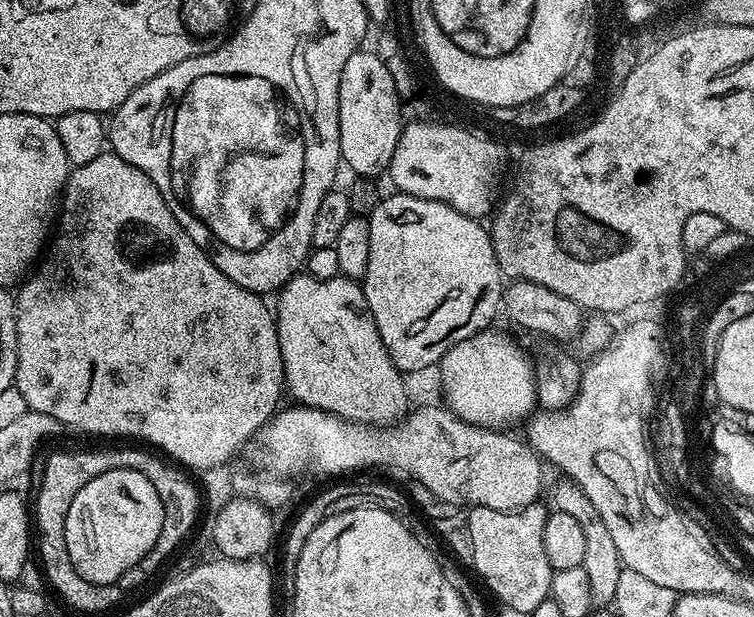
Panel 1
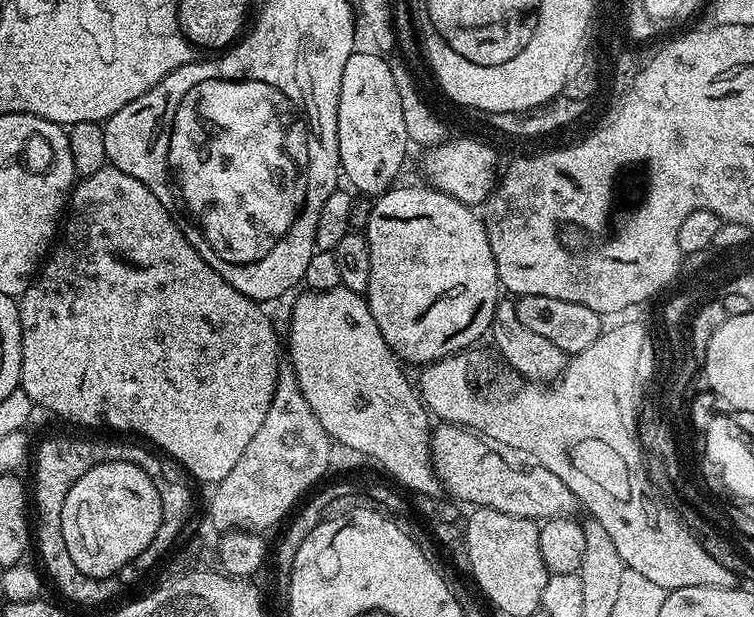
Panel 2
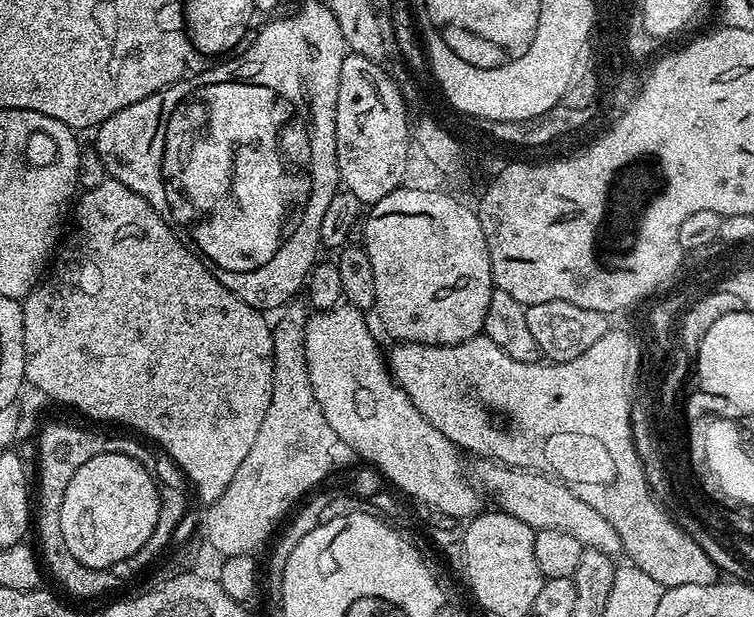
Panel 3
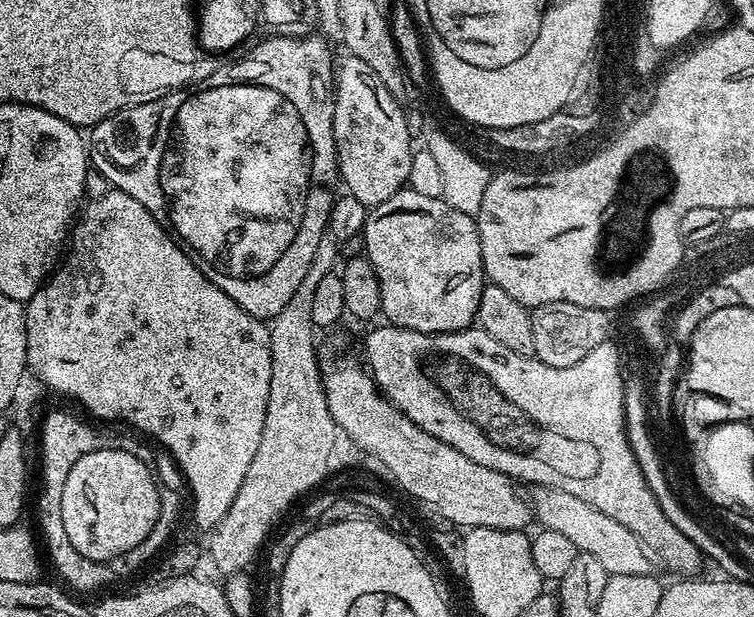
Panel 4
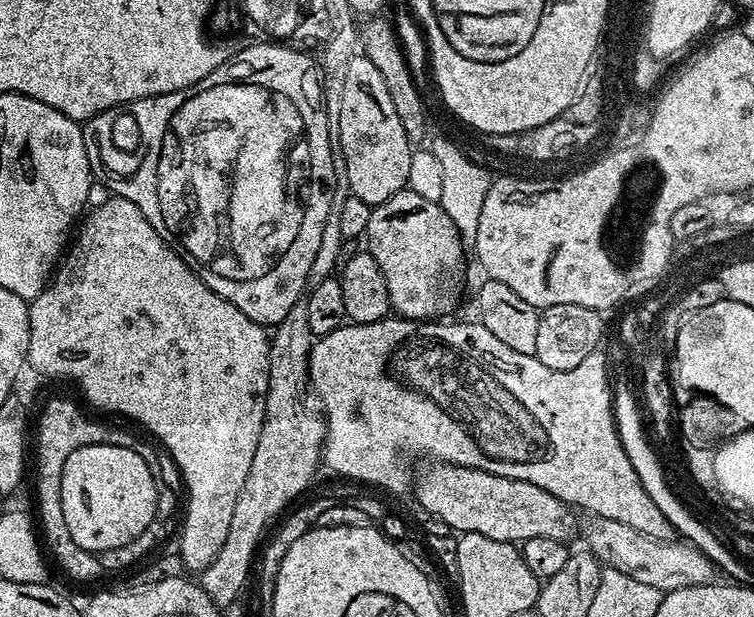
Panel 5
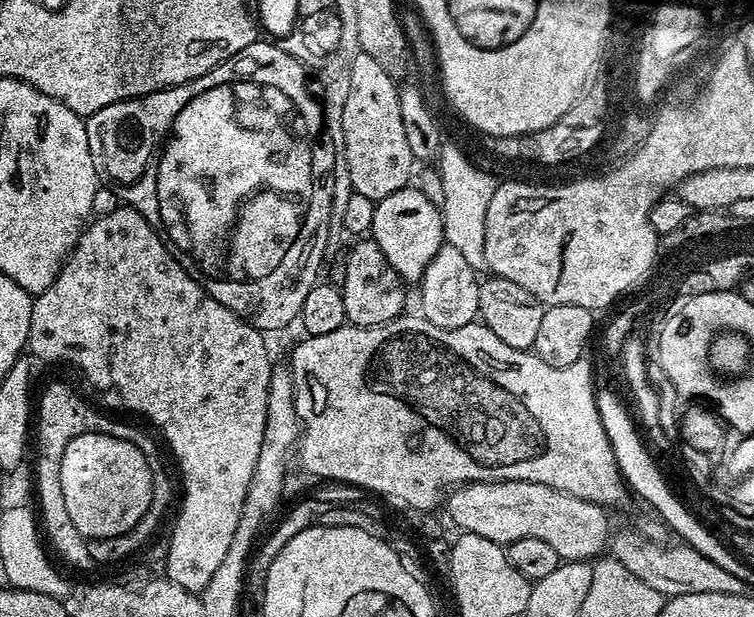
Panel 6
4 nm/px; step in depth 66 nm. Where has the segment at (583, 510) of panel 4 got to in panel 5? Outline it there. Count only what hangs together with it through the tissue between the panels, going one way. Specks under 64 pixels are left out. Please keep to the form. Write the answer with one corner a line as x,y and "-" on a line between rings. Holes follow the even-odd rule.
599,518
591,521
588,528
587,551
598,559
601,565
618,570
634,582
642,582
646,586
654,586
661,594
690,587
715,583
718,570
704,552
694,544
673,542
672,540
656,540
652,536
634,530
634,526
626,526
626,522
614,522

